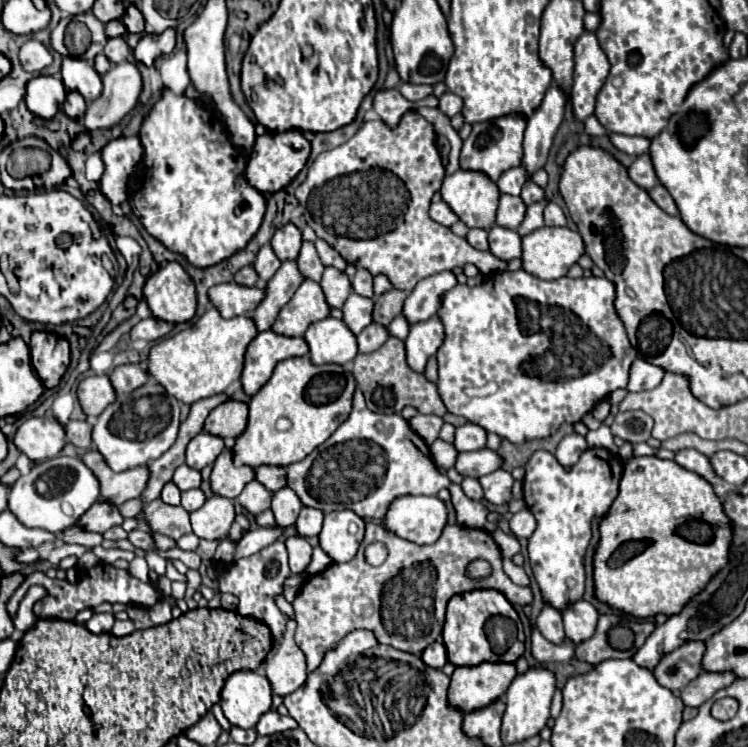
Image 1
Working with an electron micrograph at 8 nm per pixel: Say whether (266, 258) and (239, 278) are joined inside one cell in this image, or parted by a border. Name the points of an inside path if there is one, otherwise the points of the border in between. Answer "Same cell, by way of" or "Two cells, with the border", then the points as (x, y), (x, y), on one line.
Two cells, with the border (253, 265), (254, 270), (256, 271), (256, 274), (258, 274), (258, 278), (260, 278), (262, 285)

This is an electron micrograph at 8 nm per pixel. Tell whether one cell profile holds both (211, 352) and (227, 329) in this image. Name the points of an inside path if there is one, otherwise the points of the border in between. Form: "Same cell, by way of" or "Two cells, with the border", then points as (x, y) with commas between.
Same cell, by way of (210, 351)

